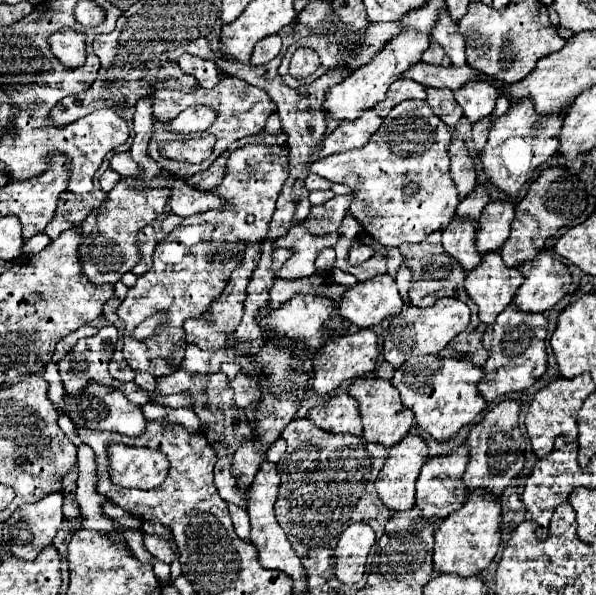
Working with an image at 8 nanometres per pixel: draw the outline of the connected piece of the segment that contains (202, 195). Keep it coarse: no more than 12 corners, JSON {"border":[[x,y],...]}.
{"border":[[174,180],[172,212],[182,218],[226,206],[218,194]]}

